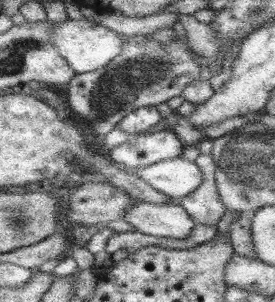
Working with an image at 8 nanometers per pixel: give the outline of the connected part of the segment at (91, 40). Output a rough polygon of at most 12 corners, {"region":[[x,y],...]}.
{"region":[[87,19],[56,25],[53,42],[79,74],[105,70],[128,43]]}

